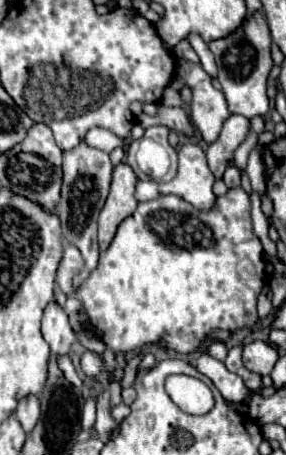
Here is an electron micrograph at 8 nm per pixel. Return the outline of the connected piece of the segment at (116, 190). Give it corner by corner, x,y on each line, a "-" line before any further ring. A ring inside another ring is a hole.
119,163
117,167
113,167
111,193
99,215
99,249
101,251
105,251
113,241
119,223
137,209
135,183
137,183
137,175
127,163

